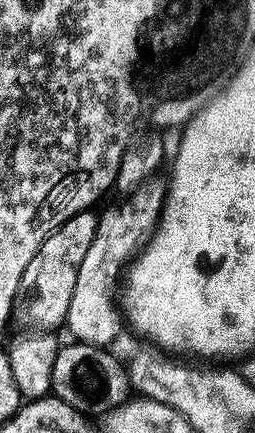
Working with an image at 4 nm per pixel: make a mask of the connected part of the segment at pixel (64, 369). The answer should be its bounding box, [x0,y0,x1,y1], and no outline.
[51,343,133,415]

